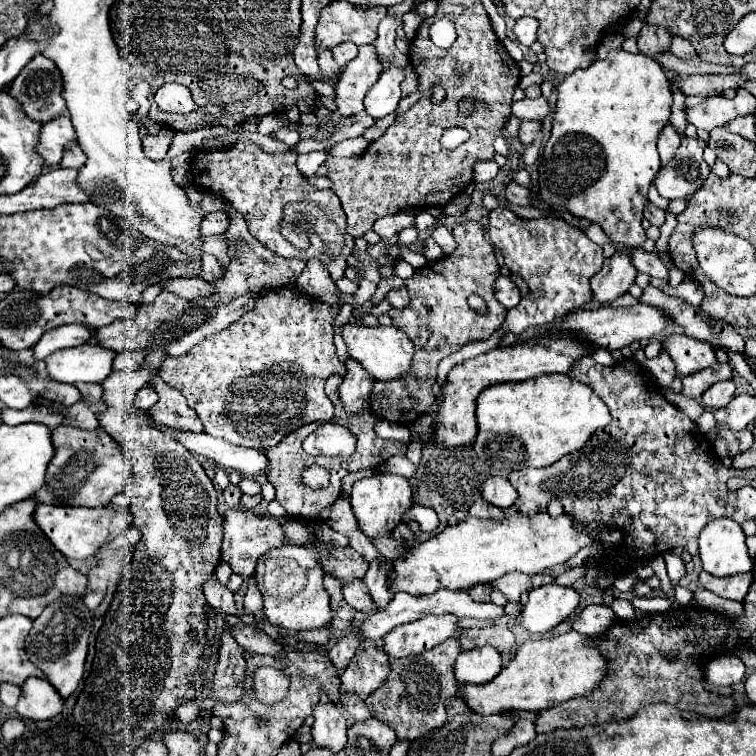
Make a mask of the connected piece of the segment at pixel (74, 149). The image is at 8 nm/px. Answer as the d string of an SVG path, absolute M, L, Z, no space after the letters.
M72 141L72 143L68 143L66 149L64 149L64 159L62 159L60 167L74 167L74 169L80 169L80 167L84 165L84 161L86 161L86 155L82 153L80 145L78 145L76 141Z

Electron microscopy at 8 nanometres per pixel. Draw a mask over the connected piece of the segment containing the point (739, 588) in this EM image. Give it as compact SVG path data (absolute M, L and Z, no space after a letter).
M706 571L700 573L700 585L718 597L732 599L732 601L744 601L748 595L748 589L752 585L752 573L740 573L736 577L714 577Z

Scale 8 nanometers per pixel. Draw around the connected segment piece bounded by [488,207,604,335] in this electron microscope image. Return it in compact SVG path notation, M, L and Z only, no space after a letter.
M498 207L490 213L488 233L494 247L498 247L498 251L504 255L506 267L512 273L518 273L530 289L520 305L508 309L506 321L500 327L504 333L520 335L530 327L552 323L592 301L592 291L588 285L592 275L602 269L604 255L602 247L590 241L584 231L568 223L566 229L562 229L562 221L556 217L522 219L510 209L504 209L504 213L500 213Z

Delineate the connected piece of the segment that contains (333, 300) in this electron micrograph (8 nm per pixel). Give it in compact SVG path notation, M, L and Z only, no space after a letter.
M310 259L304 267L304 273L298 277L296 285L310 297L322 301L322 303L330 303L330 305L342 305L336 297L338 287L332 283L326 267L318 261L318 259Z

